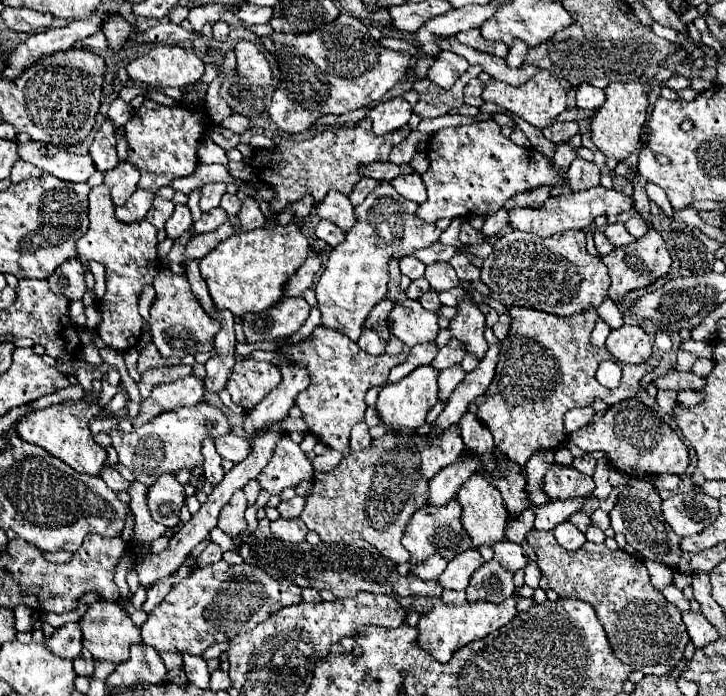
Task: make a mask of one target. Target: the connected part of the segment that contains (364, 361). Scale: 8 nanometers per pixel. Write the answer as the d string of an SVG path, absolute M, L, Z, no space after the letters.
M318 325L314 327L314 331L310 333L310 337L306 339L300 339L298 343L282 343L280 349L274 351L276 355L276 361L274 365L282 367L282 365L300 365L308 371L310 375L310 385L296 397L296 405L298 409L302 411L302 419L304 423L308 425L308 429L318 437L318 441L322 441L324 445L328 445L330 449L336 449L340 451L342 455L348 455L350 453L350 429L358 423L358 421L364 421L364 413L366 413L366 403L364 403L364 395L370 387L376 387L376 385L386 385L388 383L388 373L392 367L404 363L406 355L394 355L394 357L388 357L388 355L370 355L366 351L362 351L354 341L350 341L344 333L340 331L332 331L324 325Z

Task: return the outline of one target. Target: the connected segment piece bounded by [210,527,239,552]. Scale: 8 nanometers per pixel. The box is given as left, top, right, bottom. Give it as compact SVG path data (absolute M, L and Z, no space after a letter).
M215 527L210 531L211 540L218 544L225 551L239 551L239 546L236 546L232 538L224 533L219 527Z

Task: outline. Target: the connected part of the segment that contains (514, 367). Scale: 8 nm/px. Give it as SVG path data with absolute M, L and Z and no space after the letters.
M510 307L508 315L514 319L512 331L508 333L508 339L502 341L496 375L484 393L486 401L478 405L476 415L494 435L496 447L522 467L532 451L538 451L540 447L564 447L568 443L562 423L564 411L592 405L594 397L602 397L608 405L616 405L640 393L640 379L654 371L650 363L618 363L622 367L622 381L616 389L606 389L596 381L598 365L612 359L612 355L594 355L598 347L590 345L590 333L600 319L596 309L582 311L572 317L560 317L538 309Z

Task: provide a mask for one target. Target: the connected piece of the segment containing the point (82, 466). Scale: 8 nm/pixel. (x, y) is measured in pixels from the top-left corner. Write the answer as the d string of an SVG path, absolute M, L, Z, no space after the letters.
M84 399L78 401L62 401L58 405L32 411L24 415L22 419L16 421L14 429L18 437L26 443L34 443L42 449L46 449L50 455L62 459L66 465L70 465L78 473L88 473L88 475L98 475L104 461L106 461L106 449L100 447L88 429L88 423L92 417L96 417L102 409L94 403L88 403Z

